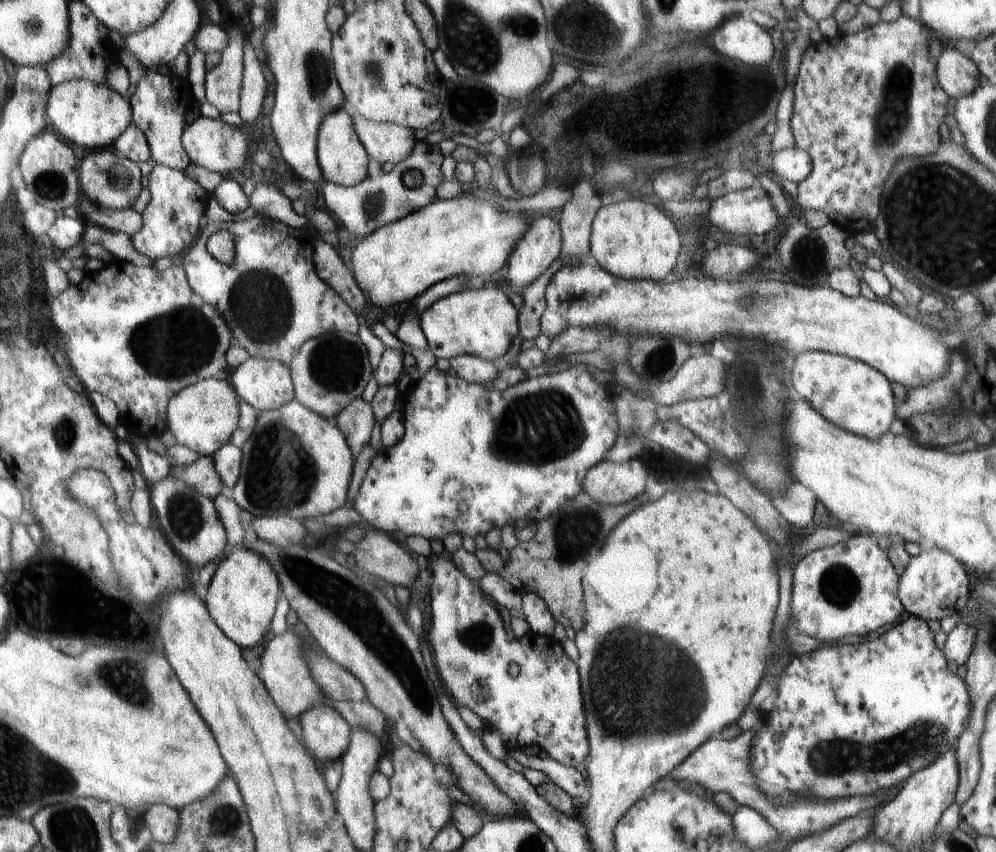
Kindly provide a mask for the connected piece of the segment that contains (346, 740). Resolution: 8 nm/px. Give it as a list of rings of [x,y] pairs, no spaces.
[[[318,705],[299,716],[308,750],[324,764],[344,756],[350,746],[350,725],[334,706]]]

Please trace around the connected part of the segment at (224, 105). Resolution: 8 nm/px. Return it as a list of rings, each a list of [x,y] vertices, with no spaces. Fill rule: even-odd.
[[[235,25],[230,30],[230,44],[223,63],[206,73],[207,100],[222,114],[239,113],[242,106],[243,86],[243,30]]]

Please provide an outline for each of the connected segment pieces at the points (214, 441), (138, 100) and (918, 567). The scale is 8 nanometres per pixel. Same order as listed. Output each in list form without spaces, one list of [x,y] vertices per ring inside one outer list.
[[[204,379],[179,392],[169,404],[169,426],[180,444],[214,457],[240,428],[240,395],[232,380]]]
[[[148,71],[130,98],[135,110],[134,122],[148,135],[155,164],[186,171],[193,163],[183,143],[188,126],[186,114],[194,104],[189,90],[188,83],[180,76],[172,74],[163,78],[153,71]]]
[[[931,550],[911,557],[900,575],[900,600],[910,615],[924,620],[942,620],[949,616],[961,618],[971,596],[971,574],[948,551]]]

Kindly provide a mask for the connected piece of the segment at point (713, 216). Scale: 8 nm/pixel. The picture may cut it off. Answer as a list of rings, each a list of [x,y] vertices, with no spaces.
[[[758,184],[756,186],[730,192],[722,197],[712,200],[708,212],[710,222],[726,232],[738,232],[738,234],[754,234],[762,236],[770,230],[779,232],[781,224],[780,216],[772,203],[772,200],[764,189]]]

